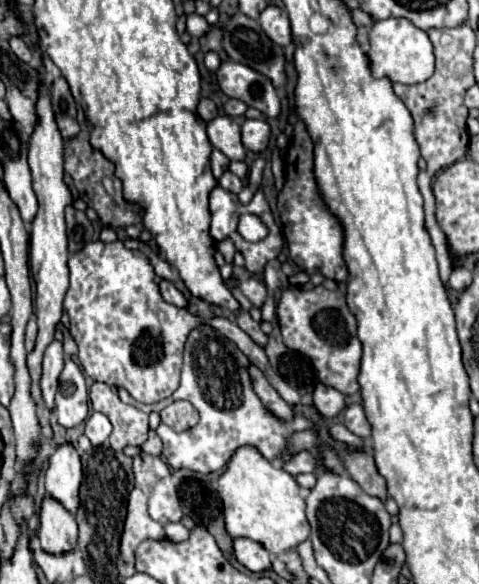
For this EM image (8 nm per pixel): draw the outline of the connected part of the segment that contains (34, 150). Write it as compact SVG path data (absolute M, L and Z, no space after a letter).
M44 86L38 100L38 128L34 130L30 138L30 152L28 152L28 164L32 172L34 192L38 198L38 214L32 220L30 228L30 270L32 278L36 282L36 318L38 318L38 340L34 346L34 352L28 354L28 370L32 374L32 396L38 404L38 418L42 426L42 438L52 438L50 428L50 412L44 406L44 400L40 396L40 362L46 346L54 340L56 324L62 316L62 304L68 290L68 238L66 238L66 222L64 222L64 210L68 204L72 204L72 194L64 182L64 162L62 162L62 136L58 132L58 126L54 122L54 114L50 108L50 96L48 88Z

